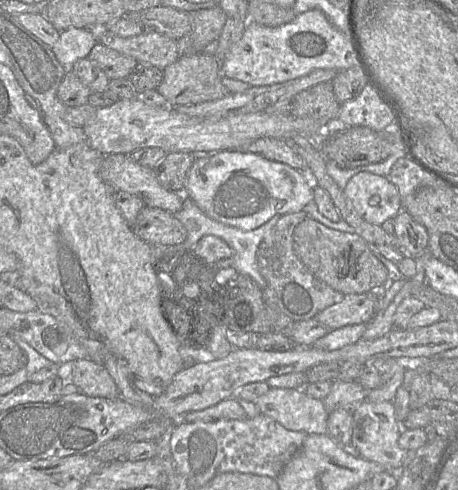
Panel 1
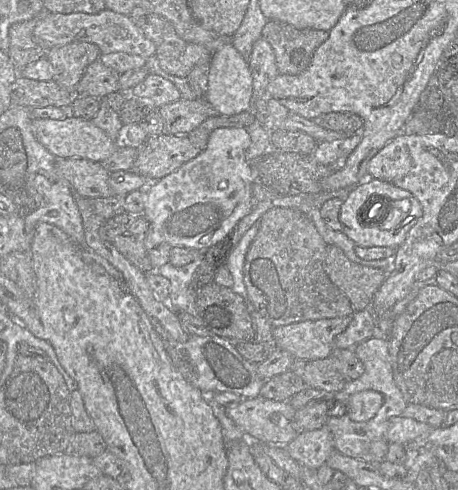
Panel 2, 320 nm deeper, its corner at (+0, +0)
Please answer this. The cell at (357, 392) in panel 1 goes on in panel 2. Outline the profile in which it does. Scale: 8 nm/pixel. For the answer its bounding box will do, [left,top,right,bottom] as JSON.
[285,425,334,470]

